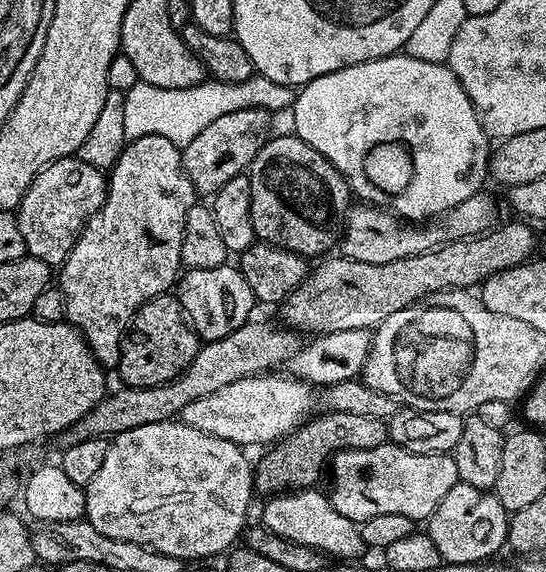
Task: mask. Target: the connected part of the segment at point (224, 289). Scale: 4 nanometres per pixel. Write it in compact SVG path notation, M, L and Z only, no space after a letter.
M226 264L219 268L203 268L202 270L185 270L180 275L175 297L185 309L185 316L190 326L202 343L214 342L250 321L249 314L255 307L255 299L247 280L243 280L240 269L236 265Z

